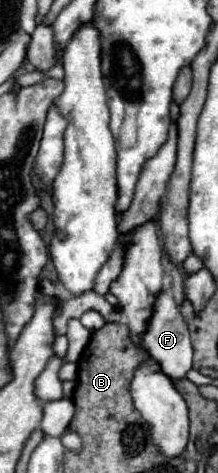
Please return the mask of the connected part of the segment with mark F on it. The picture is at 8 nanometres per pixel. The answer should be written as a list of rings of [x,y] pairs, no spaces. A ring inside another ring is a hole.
[[[162,288],[156,294],[156,302],[154,302],[154,310],[150,320],[146,322],[144,332],[140,334],[140,346],[142,350],[146,350],[162,368],[162,372],[170,378],[184,378],[186,372],[192,368],[192,344],[190,344],[190,334],[188,334],[188,326],[174,302],[174,298]]]

